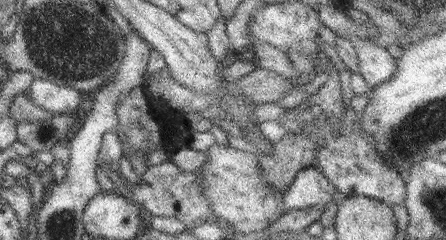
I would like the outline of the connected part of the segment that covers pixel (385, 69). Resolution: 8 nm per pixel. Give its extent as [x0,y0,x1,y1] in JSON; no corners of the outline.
[353,39,397,88]

